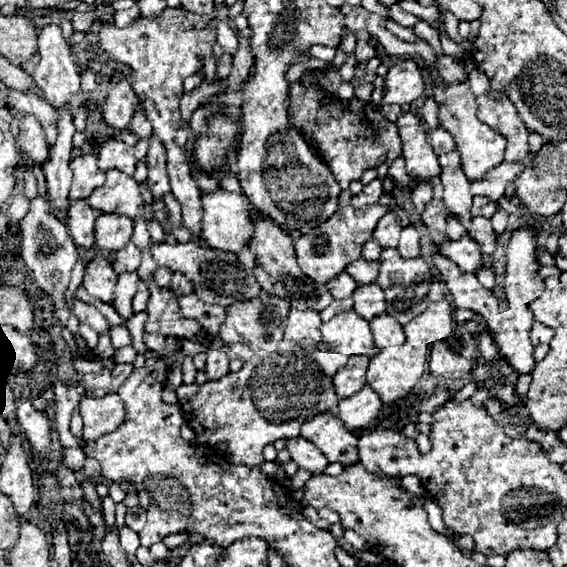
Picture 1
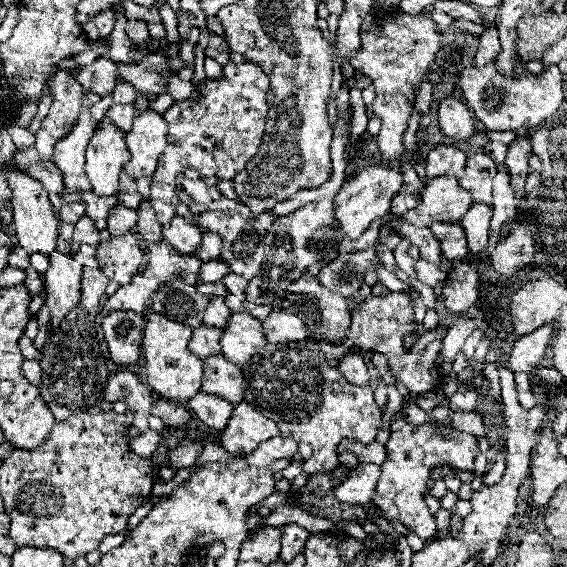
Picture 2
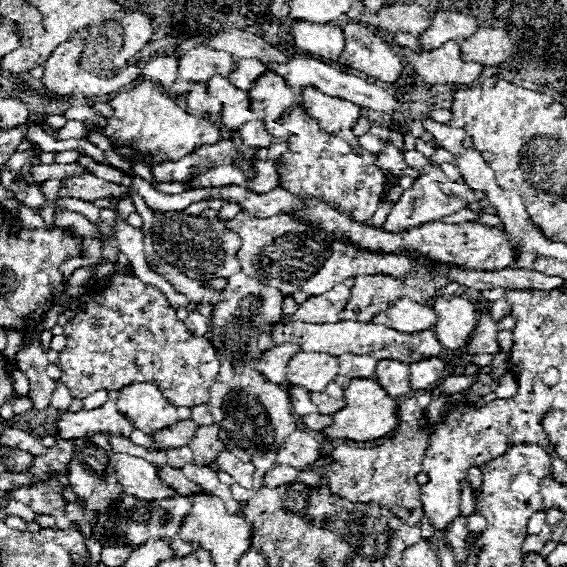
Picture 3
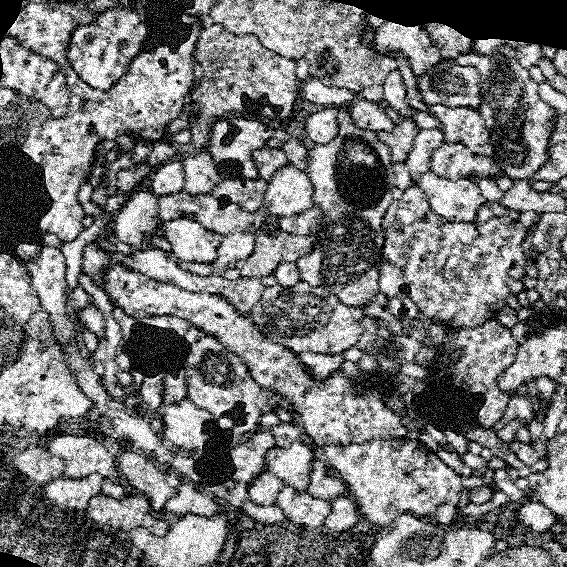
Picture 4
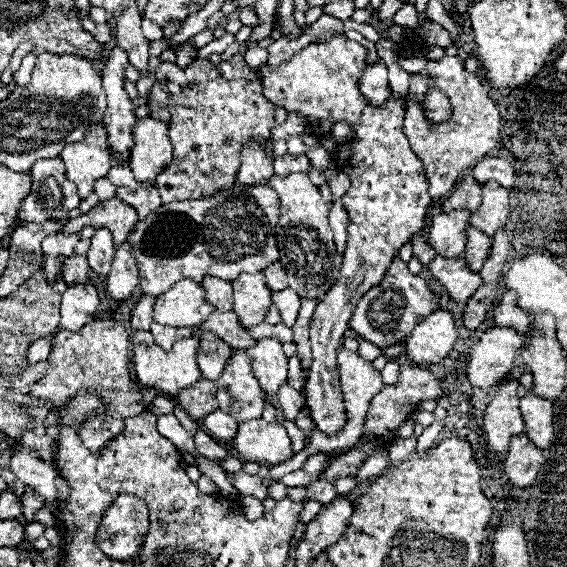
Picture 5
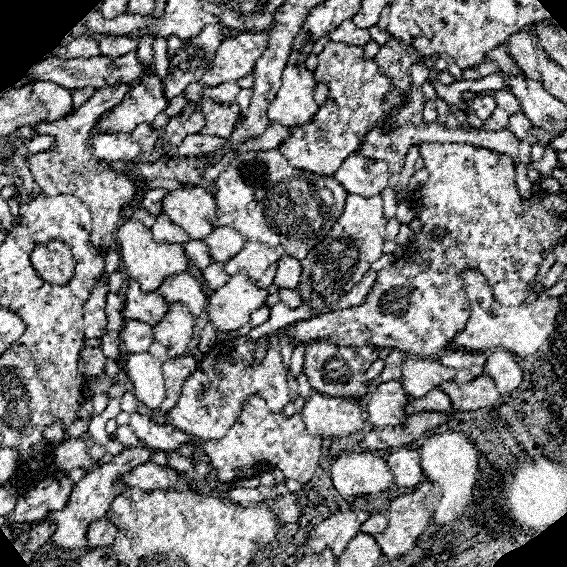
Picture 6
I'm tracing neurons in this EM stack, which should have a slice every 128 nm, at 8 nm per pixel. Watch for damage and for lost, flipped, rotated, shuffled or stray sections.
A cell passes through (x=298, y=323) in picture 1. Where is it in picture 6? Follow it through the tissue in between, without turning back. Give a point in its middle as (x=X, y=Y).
(x=256, y=258)

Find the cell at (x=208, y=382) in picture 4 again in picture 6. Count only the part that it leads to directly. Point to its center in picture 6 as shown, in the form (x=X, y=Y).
(x=336, y=372)

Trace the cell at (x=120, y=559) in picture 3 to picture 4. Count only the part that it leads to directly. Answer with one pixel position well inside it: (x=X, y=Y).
(x=528, y=56)

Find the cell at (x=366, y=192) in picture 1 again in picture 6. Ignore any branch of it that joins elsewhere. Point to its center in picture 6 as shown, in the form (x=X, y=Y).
(x=358, y=177)

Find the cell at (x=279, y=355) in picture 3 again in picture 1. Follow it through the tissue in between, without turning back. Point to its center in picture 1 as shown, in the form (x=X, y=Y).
(x=387, y=233)

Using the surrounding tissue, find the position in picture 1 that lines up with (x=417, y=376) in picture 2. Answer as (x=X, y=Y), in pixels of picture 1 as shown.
(x=152, y=375)

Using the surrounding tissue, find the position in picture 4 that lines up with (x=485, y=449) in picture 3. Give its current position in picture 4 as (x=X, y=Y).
(x=129, y=84)

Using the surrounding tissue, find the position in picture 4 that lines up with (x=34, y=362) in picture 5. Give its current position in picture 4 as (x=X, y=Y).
(x=277, y=22)

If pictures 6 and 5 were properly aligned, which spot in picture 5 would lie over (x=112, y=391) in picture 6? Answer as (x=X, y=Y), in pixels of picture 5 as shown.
(x=250, y=483)

